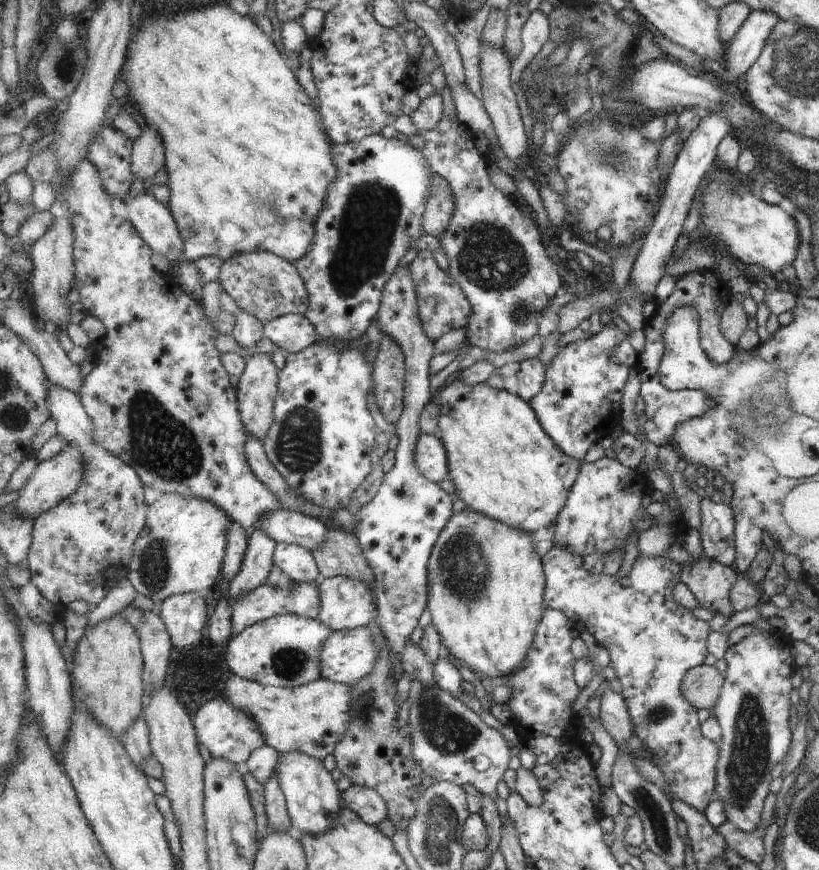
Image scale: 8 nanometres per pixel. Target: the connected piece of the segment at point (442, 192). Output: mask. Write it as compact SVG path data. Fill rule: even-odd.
M434 175L432 196L424 215L424 232L439 240L444 233L448 232L455 212L456 200L452 185L444 177Z

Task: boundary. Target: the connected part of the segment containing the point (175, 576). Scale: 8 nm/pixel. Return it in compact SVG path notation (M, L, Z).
M160 493L157 500L149 506L148 523L145 524L144 531L141 532L134 545L132 568L128 577L131 585L138 593L149 597L153 602L159 601L162 604L165 600L178 593L204 593L206 590L213 588L224 569L224 561L228 552L228 529L230 528L231 521L231 517L228 516L228 513L222 507L203 497L185 497L179 493Z

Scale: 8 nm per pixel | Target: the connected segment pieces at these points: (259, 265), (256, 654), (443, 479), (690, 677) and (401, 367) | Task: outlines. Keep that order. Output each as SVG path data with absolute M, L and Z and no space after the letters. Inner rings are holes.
M253 252L225 261L220 283L237 306L247 309L263 326L286 315L305 315L309 309L308 288L296 266L271 252Z
M293 614L248 627L230 641L227 664L240 678L273 687L299 687L321 678L320 651L332 634L319 620Z
M427 434L419 436L417 468L429 481L448 486L451 478L448 453L439 437Z
M701 664L688 672L682 689L693 708L709 711L714 708L718 700L721 682L723 682L723 678L714 666Z
M382 334L375 356L376 390L374 392L379 412L387 422L396 426L404 415L404 399L408 364L404 350L392 337Z

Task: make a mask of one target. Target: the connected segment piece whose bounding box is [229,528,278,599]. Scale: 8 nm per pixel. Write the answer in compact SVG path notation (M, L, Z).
M252 528L244 566L236 579L230 582L230 597L237 599L268 585L277 546L278 543L264 529Z

